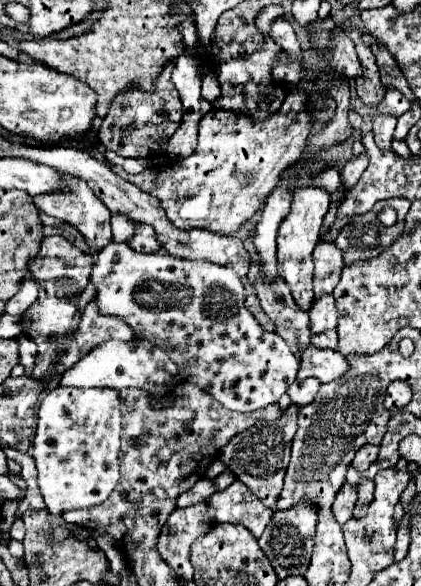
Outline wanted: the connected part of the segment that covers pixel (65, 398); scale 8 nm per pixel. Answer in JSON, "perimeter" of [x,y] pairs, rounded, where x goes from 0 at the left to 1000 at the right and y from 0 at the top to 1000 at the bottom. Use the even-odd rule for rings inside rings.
{"perimeter":[[[135,660],[116,667],[93,695],[93,718],[78,749],[78,783],[93,804],[93,834],[107,852],[126,923],[154,920],[169,906],[131,886],[150,872],[245,858],[283,817],[278,770],[287,759],[287,698],[273,664]]]}

